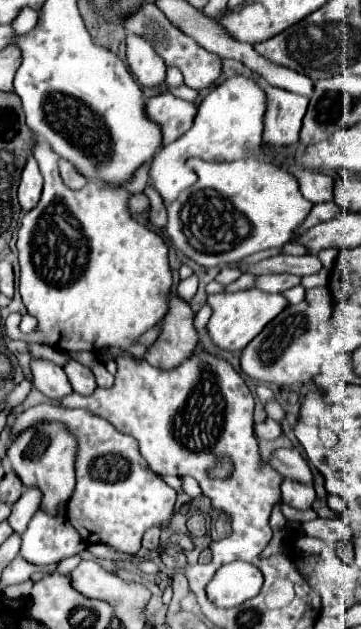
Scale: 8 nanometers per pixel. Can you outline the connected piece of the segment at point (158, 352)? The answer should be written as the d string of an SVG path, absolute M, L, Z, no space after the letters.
M171 293L167 299L169 311L159 321L161 335L145 353L147 363L163 369L177 367L181 361L185 361L199 341L197 331L193 329L193 311L189 303L181 301L175 293Z

